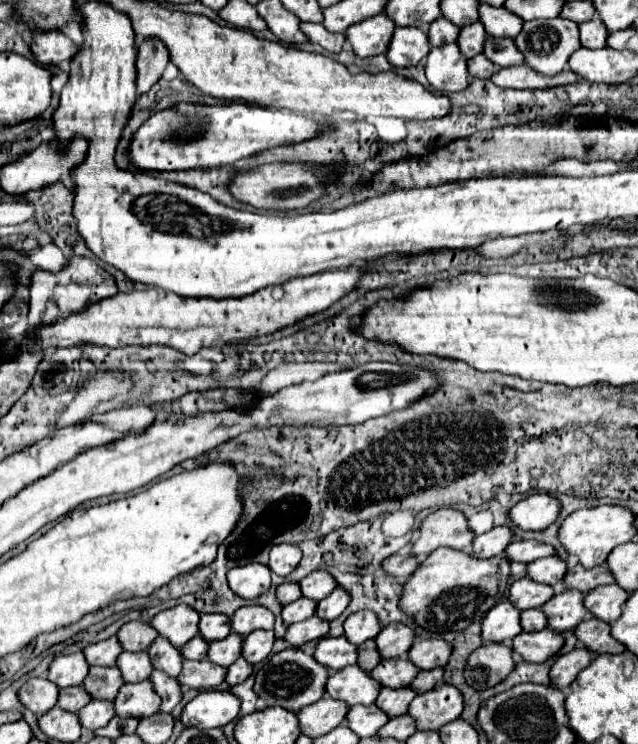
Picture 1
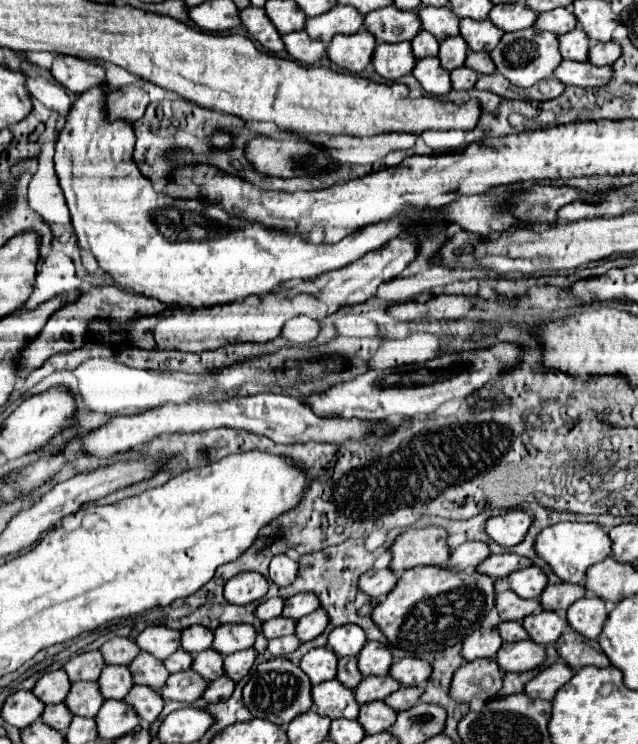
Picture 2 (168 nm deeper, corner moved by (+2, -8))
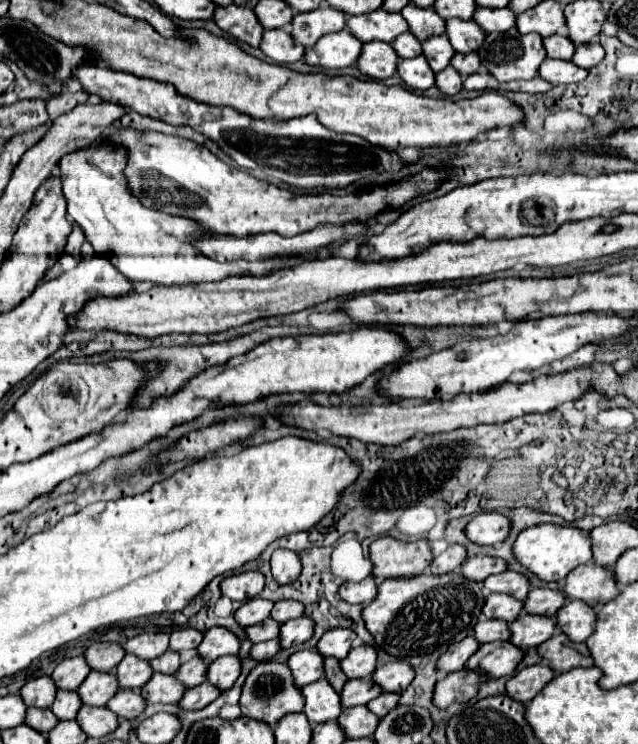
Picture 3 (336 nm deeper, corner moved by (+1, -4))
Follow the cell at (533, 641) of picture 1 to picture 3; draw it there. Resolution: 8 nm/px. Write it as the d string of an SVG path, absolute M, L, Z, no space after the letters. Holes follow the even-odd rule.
M489 642L469 658L467 668L487 674L489 678L513 676L517 664L525 658L525 650L509 642Z

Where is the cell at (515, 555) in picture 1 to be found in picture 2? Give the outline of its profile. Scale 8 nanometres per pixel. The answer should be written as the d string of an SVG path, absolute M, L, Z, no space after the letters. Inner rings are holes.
M490 554L478 568L476 572L490 576L492 580L496 578L504 578L516 570L522 570L530 566L530 560L518 554Z

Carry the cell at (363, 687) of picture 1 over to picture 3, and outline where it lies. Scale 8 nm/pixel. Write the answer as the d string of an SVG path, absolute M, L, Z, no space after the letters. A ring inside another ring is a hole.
M321 678L305 688L301 688L305 696L305 708L309 722L329 722L337 720L341 714L341 696L333 690L333 686Z

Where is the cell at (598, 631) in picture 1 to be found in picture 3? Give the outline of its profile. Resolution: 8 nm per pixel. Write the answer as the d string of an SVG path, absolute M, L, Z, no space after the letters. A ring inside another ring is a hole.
M557 632L549 640L545 640L539 646L539 654L545 658L545 662L549 660L549 666L557 674L563 674L575 666L593 666L595 664L587 646L577 644L577 648L573 648L571 640L563 632Z

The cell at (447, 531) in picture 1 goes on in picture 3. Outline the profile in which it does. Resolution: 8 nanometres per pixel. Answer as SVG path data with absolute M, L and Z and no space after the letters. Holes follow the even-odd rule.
M381 536L371 544L373 576L375 578L397 578L423 574L431 560L431 542L427 538L405 542L391 536Z

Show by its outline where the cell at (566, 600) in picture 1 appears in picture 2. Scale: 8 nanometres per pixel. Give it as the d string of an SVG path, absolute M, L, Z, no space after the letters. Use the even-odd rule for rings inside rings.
M540 610L538 614L526 616L522 620L522 626L528 632L528 636L530 636L532 642L536 642L536 644L552 644L564 632L564 628L568 626L568 622L558 612Z

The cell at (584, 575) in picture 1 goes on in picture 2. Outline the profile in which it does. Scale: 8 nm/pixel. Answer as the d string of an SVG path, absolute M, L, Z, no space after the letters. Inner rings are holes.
M556 584L556 586L548 586L544 588L542 596L540 596L540 606L542 610L550 610L550 612L558 612L564 614L568 606L572 606L572 602L584 598L586 592L582 586L572 586L572 584Z

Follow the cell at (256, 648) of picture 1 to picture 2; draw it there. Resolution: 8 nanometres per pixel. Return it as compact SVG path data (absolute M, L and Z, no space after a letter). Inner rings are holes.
M248 648L248 652L236 652L232 656L224 656L224 674L234 682L242 680L248 674L250 666L254 664L254 658L256 652L252 648Z

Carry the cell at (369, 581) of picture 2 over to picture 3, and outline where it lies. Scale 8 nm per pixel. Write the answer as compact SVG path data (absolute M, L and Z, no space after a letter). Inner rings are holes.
M367 576L361 582L345 582L339 588L339 596L349 602L349 604L371 604L377 596L377 580L373 580L373 576Z

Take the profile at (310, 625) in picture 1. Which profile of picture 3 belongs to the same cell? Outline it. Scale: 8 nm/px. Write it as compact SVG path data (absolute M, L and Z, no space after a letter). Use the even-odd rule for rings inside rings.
M273 638L273 640L261 642L261 644L253 644L249 656L263 662L263 660L271 660L279 650L281 650L281 642L279 642L279 638Z

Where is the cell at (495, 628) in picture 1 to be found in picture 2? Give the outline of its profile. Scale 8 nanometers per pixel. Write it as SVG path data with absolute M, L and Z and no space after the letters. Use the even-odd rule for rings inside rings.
M480 628L464 640L460 656L464 662L472 662L476 658L494 658L500 646L502 640L496 636L496 632L492 632L492 628Z

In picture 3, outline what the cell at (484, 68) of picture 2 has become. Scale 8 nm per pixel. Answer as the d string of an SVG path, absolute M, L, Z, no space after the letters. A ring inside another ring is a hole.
M471 52L471 54L455 54L453 60L451 60L451 66L457 68L463 76L469 76L469 74L475 74L481 68L481 60L479 60L477 52Z

